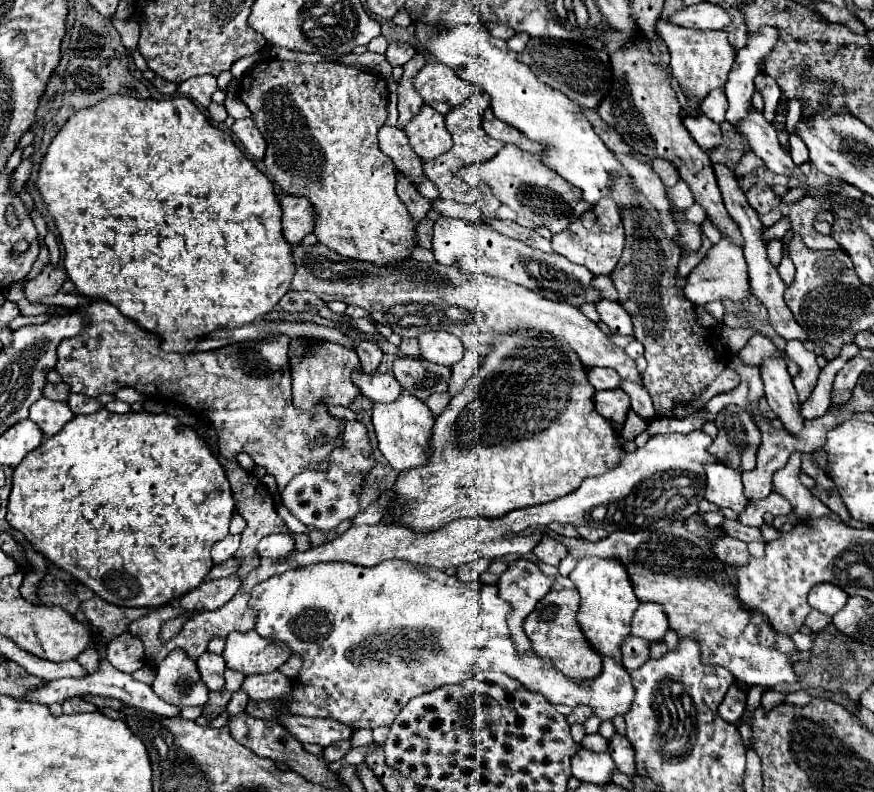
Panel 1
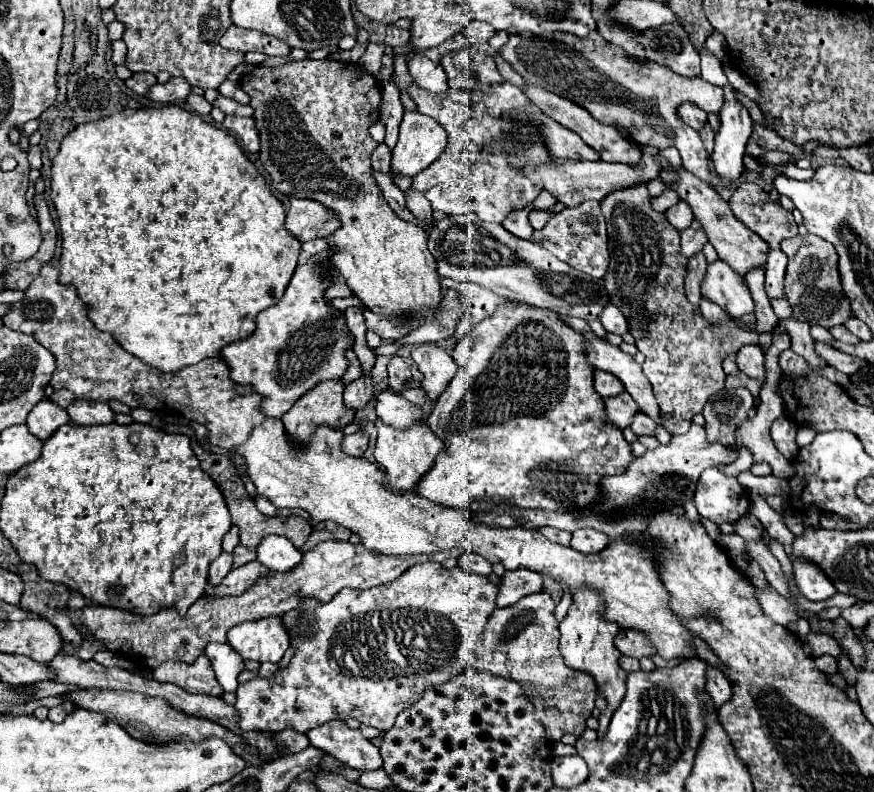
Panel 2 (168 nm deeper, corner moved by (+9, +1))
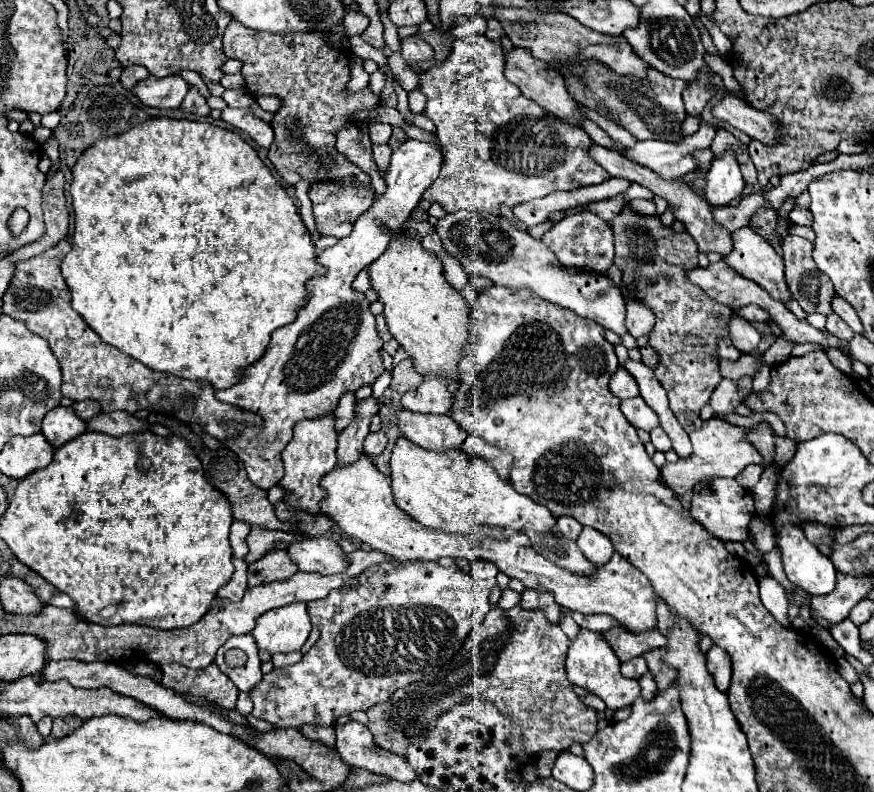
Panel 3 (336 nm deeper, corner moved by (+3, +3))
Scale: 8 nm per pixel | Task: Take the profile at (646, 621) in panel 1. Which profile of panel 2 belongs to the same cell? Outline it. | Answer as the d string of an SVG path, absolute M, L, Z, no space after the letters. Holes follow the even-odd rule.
M620 629L616 639L614 639L616 647L620 649L620 653L628 655L628 657L644 657L644 655L654 655L654 645L650 643L650 639L646 635L642 635L642 631L630 631L630 629Z

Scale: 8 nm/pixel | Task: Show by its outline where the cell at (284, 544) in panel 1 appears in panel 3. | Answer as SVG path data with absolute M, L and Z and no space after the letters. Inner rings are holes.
M326 535L292 543L288 547L288 555L298 565L300 571L332 575L332 573L342 573L344 569L348 569L346 553L334 539Z

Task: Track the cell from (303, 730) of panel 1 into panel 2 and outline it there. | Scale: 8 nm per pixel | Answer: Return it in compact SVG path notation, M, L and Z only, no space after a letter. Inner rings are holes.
M330 721L322 727L314 727L314 731L306 733L306 737L310 739L310 745L336 757L346 767L354 767L360 771L382 767L378 747L364 739L360 731L350 729L344 721Z

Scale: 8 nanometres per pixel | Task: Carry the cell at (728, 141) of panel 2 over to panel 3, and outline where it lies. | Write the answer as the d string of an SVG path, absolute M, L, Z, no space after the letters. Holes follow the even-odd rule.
M728 151L722 159L714 159L706 175L704 197L712 209L726 207L732 199L740 197L744 189L744 179L734 157L734 151Z

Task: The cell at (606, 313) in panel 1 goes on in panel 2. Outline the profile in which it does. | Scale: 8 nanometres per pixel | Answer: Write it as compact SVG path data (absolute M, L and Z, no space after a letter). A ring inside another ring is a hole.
M608 303L602 313L600 313L600 323L604 325L606 331L610 333L618 333L618 335L624 335L628 331L628 323L624 319L624 315L618 311L618 307L614 307L612 303Z

